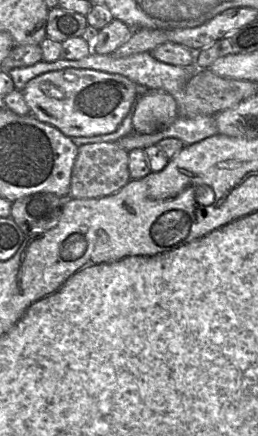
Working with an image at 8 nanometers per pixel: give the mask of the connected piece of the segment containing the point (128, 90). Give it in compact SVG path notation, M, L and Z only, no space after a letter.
M67 67L31 79L21 91L30 114L59 129L68 137L114 132L136 98L136 83L120 74Z

